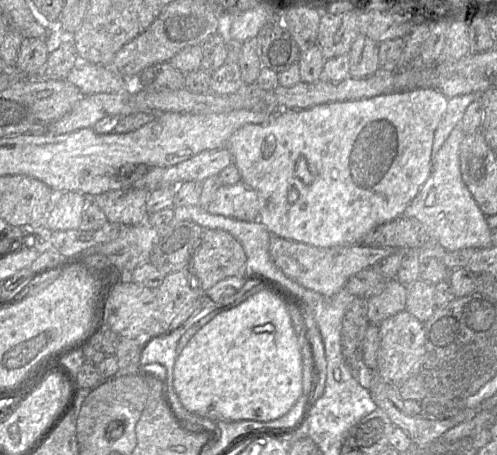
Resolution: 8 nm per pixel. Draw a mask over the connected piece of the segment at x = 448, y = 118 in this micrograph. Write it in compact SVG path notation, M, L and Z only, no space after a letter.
M469 93L448 99L447 109L435 131L431 162L448 139L452 130L461 122L467 107L481 94Z

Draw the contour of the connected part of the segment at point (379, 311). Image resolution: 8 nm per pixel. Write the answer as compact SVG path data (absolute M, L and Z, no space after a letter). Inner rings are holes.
M396 278L387 280L384 288L367 299L367 316L370 324L379 325L383 320L406 310L408 288Z

